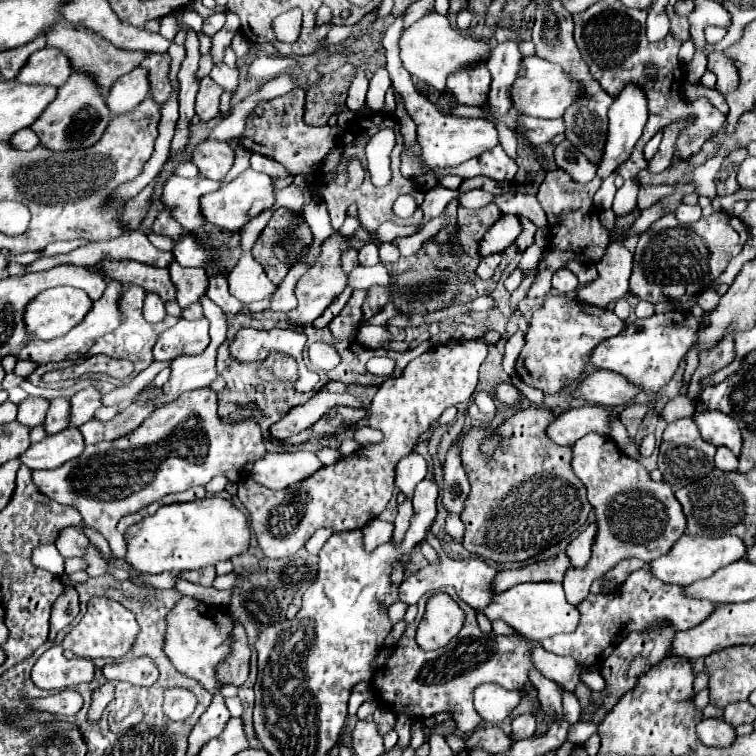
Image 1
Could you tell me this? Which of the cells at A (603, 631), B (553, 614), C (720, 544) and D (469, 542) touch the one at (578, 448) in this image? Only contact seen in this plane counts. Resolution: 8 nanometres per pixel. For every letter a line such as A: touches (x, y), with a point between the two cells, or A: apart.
A: touches (583, 599)
B: touches (565, 596)
C: touches (668, 550)
D: touches (579, 478)

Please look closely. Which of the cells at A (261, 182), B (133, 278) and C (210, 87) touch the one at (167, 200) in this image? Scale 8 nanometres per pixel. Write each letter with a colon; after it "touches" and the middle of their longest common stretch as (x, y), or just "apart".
A: touches (199, 202)
B: apart
C: apart

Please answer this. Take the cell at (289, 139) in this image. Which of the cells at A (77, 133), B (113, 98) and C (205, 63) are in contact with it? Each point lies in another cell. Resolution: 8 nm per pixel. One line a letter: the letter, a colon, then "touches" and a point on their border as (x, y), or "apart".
A: apart
B: apart
C: apart

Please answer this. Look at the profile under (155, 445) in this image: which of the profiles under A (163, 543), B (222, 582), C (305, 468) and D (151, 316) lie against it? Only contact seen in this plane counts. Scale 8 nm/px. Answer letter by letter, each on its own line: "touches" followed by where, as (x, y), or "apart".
A: touches (125, 545)
B: apart
C: touches (261, 458)
D: apart

